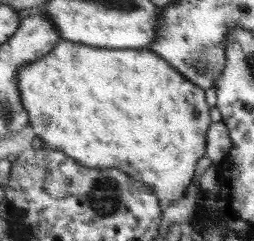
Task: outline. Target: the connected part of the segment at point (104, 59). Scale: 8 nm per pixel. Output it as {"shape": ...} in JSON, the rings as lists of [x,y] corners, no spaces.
{"shape":[[[62,39],[53,51],[37,61],[25,64],[24,68],[20,69],[17,82],[20,86],[21,101],[25,109],[28,110],[29,124],[32,126],[35,135],[40,137],[47,147],[61,150],[63,153],[68,154],[69,157],[75,158],[89,168],[117,167],[124,170],[129,177],[135,178],[145,185],[150,185],[155,190],[160,204],[166,208],[173,201],[183,199],[185,189],[189,187],[191,179],[195,177],[197,161],[206,153],[208,131],[212,127],[211,117],[209,117],[209,107],[205,103],[206,91],[203,91],[196,83],[185,78],[180,71],[177,71],[173,65],[165,61],[160,54],[153,53],[147,48],[109,49]]]}

